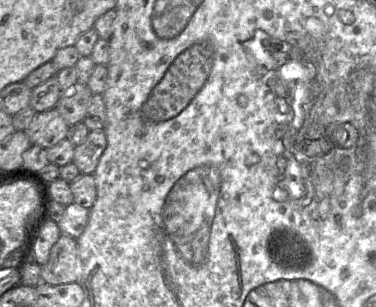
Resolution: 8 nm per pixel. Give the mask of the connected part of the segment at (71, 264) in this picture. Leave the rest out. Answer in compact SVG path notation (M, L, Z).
M61 235L50 251L48 262L41 266L41 280L48 285L77 283L77 240Z

